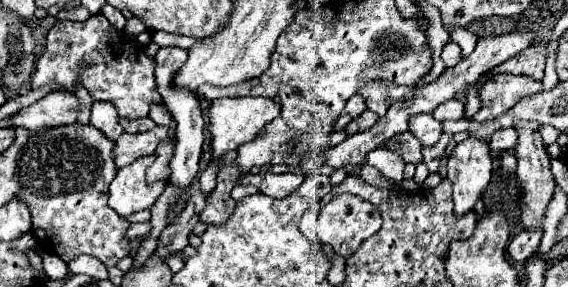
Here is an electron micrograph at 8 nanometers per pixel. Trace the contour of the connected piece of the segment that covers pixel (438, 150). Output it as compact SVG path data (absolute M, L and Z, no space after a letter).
M444 132L434 146L424 148L424 158L422 158L422 162L428 166L430 172L438 172L440 160L442 160L442 156L444 156L444 148L448 146L450 140L452 140L452 134L446 134L446 132Z

